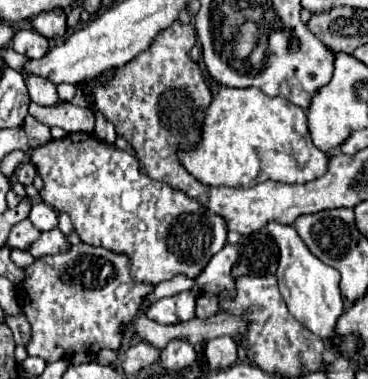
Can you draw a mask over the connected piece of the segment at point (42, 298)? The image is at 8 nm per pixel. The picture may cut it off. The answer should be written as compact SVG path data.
M85 242L71 246L71 250L65 254L37 258L37 262L27 266L25 272L27 280L19 284L19 292L23 296L23 312L31 324L27 354L41 356L45 362L57 362L61 356L71 356L75 352L97 354L103 348L119 348L123 340L119 326L137 316L137 308L141 308L143 298L155 288L155 284L135 284L135 280L131 280L127 256L89 246Z

